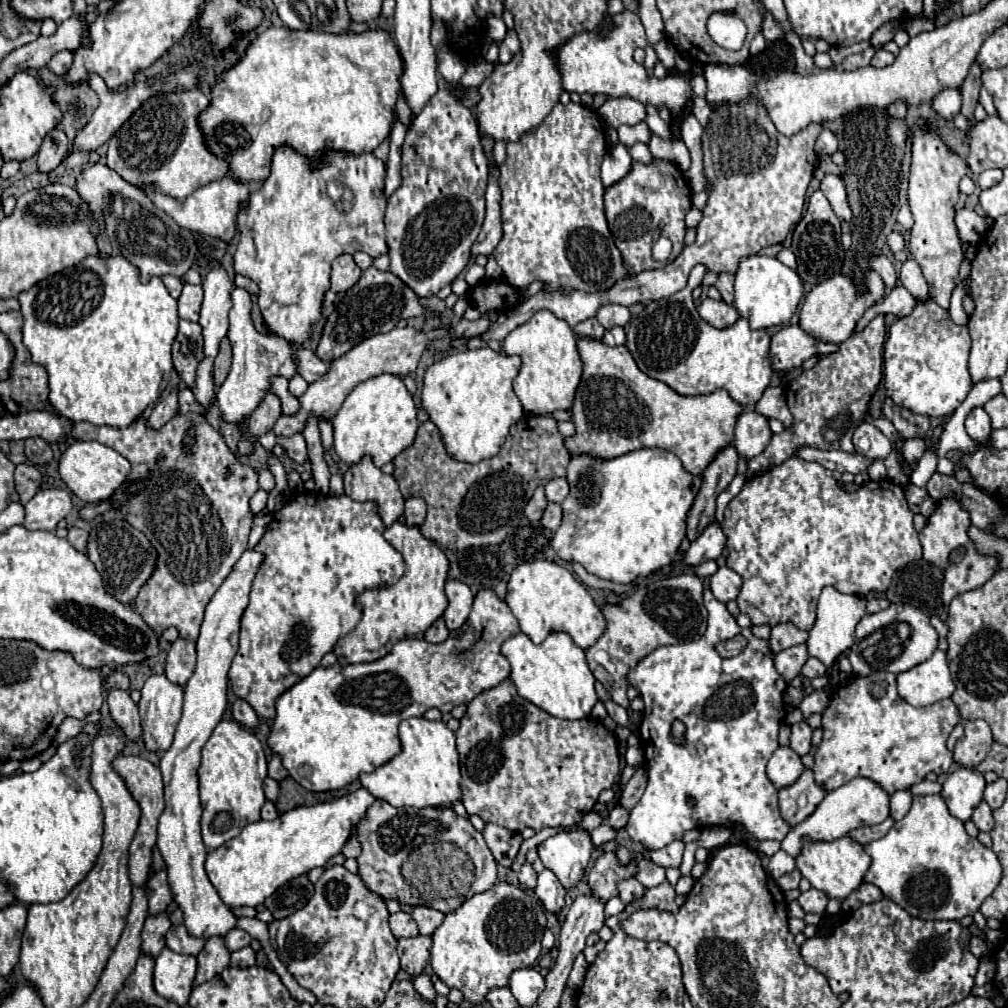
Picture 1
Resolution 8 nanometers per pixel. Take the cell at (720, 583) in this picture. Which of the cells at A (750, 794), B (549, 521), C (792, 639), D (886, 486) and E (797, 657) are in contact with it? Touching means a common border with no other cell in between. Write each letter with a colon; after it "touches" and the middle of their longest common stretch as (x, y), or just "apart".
A: touches (715, 597)
B: apart
C: apart
D: touches (739, 576)
E: apart

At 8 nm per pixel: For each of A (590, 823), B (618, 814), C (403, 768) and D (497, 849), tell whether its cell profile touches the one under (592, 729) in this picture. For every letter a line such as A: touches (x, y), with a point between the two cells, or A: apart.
A: touches (583, 816)
B: apart
C: touches (459, 766)
D: touches (503, 826)

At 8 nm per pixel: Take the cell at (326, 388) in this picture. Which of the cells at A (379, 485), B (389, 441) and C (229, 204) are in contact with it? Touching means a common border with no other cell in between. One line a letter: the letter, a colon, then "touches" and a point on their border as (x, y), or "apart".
A: apart
B: touches (361, 383)
C: apart

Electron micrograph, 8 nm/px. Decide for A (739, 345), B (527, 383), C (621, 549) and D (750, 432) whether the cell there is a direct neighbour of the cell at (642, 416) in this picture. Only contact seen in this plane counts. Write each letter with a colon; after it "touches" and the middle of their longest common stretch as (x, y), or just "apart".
A: touches (675, 390)
B: touches (581, 373)
C: touches (642, 448)
D: touches (735, 426)

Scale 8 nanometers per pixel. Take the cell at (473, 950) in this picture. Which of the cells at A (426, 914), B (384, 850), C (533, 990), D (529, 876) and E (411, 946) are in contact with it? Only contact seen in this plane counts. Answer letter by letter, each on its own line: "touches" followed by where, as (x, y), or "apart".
A: touches (438, 926)
B: touches (470, 897)
C: touches (516, 970)
D: touches (524, 888)
E: touches (430, 948)

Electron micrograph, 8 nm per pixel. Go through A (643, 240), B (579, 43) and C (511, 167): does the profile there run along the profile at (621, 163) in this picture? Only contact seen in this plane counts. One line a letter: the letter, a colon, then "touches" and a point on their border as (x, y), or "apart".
A: touches (622, 178)
B: apart
C: touches (600, 168)

